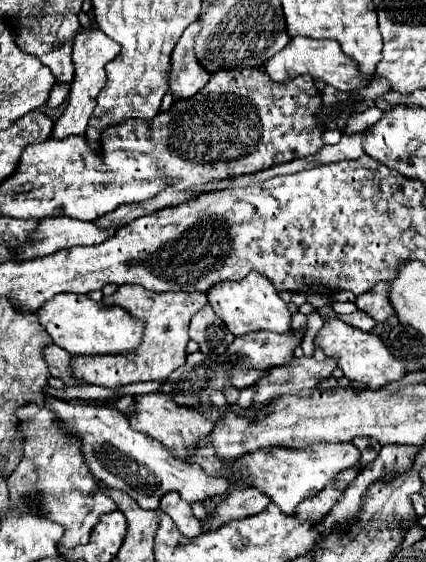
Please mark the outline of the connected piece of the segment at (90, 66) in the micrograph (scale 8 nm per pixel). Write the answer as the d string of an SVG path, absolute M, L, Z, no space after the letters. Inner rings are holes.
M99 28L93 30L81 30L79 36L75 36L73 44L73 64L75 64L75 76L71 82L71 92L67 100L67 108L63 116L55 122L53 138L67 138L70 135L85 135L89 118L93 116L93 110L97 106L97 96L105 82L105 70L103 60L113 60L119 54L119 44L115 44L111 38L107 38Z

